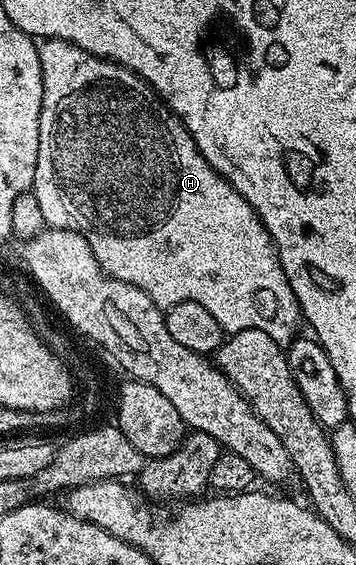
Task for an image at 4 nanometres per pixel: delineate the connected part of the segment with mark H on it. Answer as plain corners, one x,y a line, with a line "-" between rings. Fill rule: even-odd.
61,38
43,39
39,47
42,64
42,116
38,120
38,164
34,168
31,191
38,198
45,223
51,229
73,230
83,236
108,277
142,288
142,292
149,294
161,308
183,302
202,304
202,308
206,308
206,312
210,312
210,316
214,316
214,320
218,320
218,324
222,324
222,328
229,335
258,328
258,332
266,332
266,336
278,343
291,343
298,334
296,325
302,322
300,305
290,288
286,272
282,272
280,257
276,254
271,236
266,232
264,221
256,215
256,209
216,169
210,168
209,162
198,152
192,133
185,128
184,123
175,116
169,117
167,134
156,115
158,102
154,97
153,87
125,66
119,66
108,58
94,56
78,48
73,42

